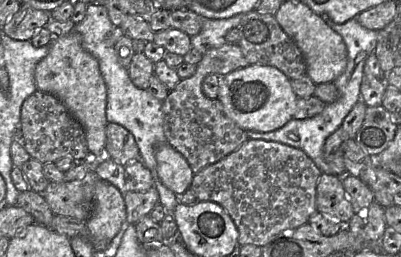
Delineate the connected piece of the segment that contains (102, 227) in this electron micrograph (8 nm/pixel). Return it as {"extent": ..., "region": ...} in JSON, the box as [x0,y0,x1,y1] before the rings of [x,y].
{"extent":[88,179,126,240],"region":[[[100,179],[95,187],[95,204],[88,229],[95,240],[112,240],[126,221],[126,206],[119,189]]]}

